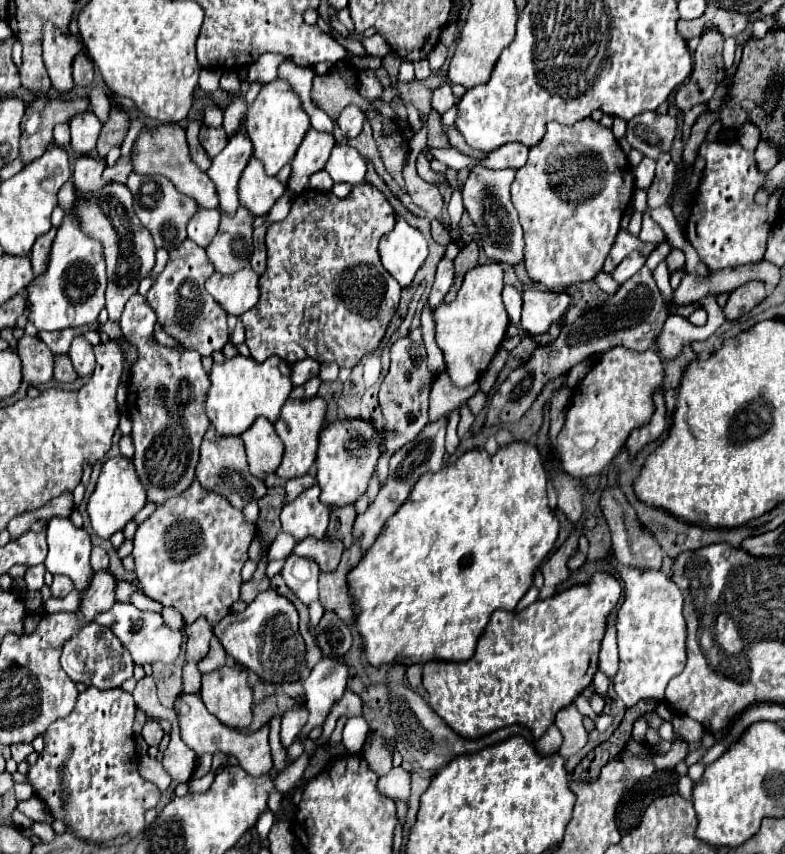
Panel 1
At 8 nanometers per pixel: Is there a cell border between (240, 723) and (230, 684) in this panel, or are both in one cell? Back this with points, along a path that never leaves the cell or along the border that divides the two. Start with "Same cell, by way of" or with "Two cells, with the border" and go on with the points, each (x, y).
Same cell, by way of (228, 706)

